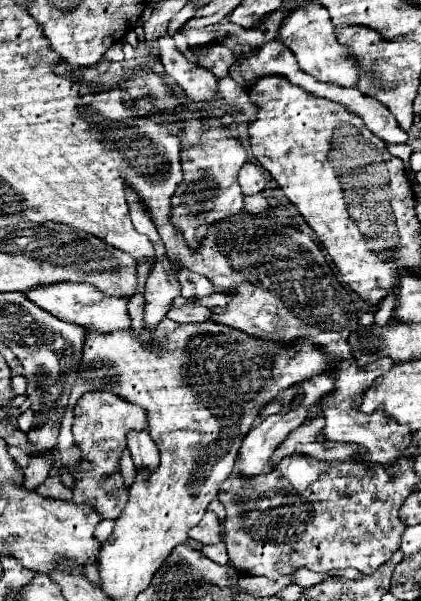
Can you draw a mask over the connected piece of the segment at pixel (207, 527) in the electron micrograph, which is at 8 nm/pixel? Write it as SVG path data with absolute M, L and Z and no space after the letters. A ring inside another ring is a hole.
M206 512L204 518L200 520L200 524L190 530L190 538L200 540L202 544L216 544L216 542L220 542L220 522L218 522L216 514Z

